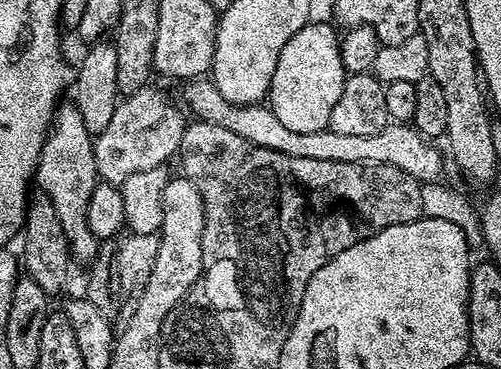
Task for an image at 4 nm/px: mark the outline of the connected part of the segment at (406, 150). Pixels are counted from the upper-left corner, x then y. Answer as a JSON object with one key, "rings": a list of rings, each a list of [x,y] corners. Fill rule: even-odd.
{"rings":[[[194,79],[189,82],[190,85],[183,91],[182,97],[186,100],[185,108],[194,112],[193,116],[200,121],[208,123],[216,123],[216,127],[228,127],[228,131],[236,131],[236,135],[240,135],[240,139],[248,139],[248,143],[259,145],[260,147],[268,147],[272,151],[280,151],[284,155],[296,155],[306,159],[328,159],[336,163],[373,163],[375,165],[391,165],[400,171],[404,171],[408,175],[412,175],[420,183],[434,183],[439,180],[438,177],[442,173],[442,157],[433,149],[431,142],[423,137],[417,129],[406,123],[391,123],[384,127],[384,131],[380,131],[380,135],[336,135],[336,131],[330,128],[324,128],[320,131],[306,131],[297,133],[288,127],[284,127],[284,123],[280,123],[280,119],[276,119],[276,115],[265,104],[256,105],[233,105],[228,103],[228,99],[224,99],[224,95],[220,95],[220,91],[214,86],[213,80],[210,79]]]}

